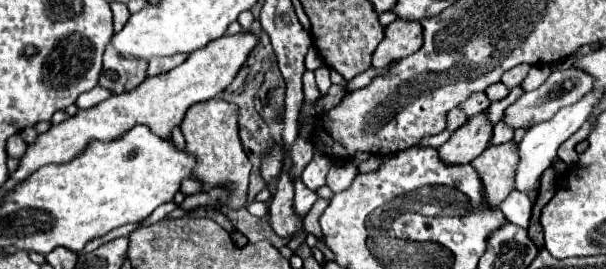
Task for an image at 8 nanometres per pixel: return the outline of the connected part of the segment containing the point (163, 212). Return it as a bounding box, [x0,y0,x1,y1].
[140,201,178,227]

